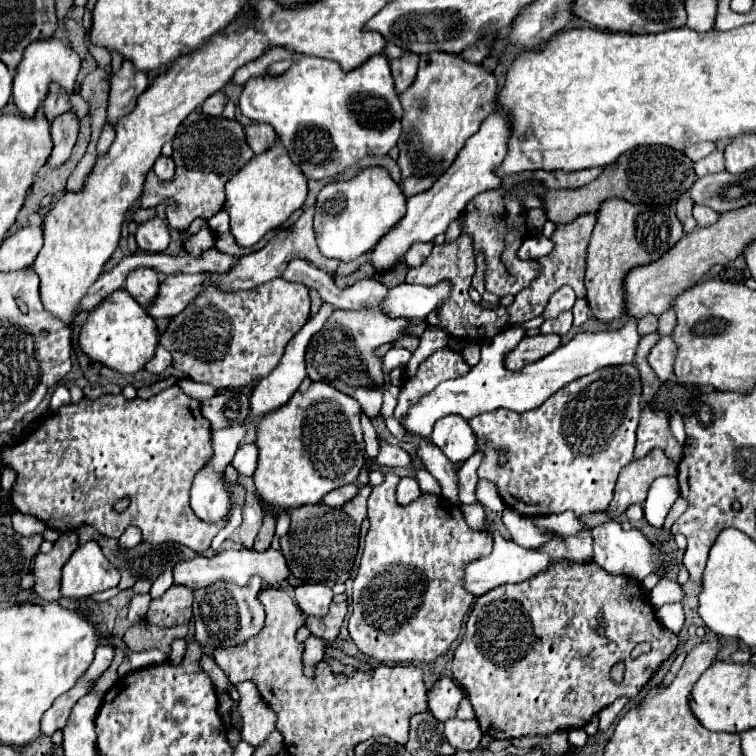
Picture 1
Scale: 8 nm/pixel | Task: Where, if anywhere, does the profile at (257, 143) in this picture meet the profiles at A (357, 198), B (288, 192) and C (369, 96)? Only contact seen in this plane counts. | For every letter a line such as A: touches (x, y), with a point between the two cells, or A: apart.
A: apart
B: touches (266, 150)
C: touches (268, 125)

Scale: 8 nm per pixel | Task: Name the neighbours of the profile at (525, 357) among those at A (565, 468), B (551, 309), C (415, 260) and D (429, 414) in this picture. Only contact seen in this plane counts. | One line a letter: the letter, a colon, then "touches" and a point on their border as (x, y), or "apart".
A: apart
B: apart
C: apart
D: touches (527, 365)

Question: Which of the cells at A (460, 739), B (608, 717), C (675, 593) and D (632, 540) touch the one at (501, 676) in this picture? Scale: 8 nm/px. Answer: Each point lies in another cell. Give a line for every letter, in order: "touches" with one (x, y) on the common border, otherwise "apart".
A: touches (479, 725)
B: touches (611, 703)
C: touches (652, 604)
D: touches (616, 573)

